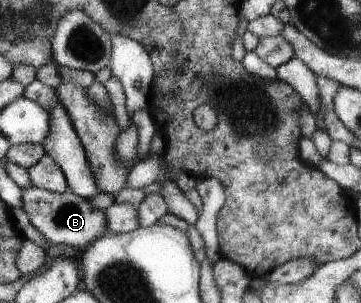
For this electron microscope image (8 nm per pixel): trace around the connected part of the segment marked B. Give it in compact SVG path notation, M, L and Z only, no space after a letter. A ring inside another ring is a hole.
M29 186L21 190L21 202L23 202L21 210L27 214L29 222L39 230L45 240L53 244L61 244L71 250L74 250L77 245L83 248L107 231L103 210L95 210L89 204L89 200L79 198L69 191L52 193Z

